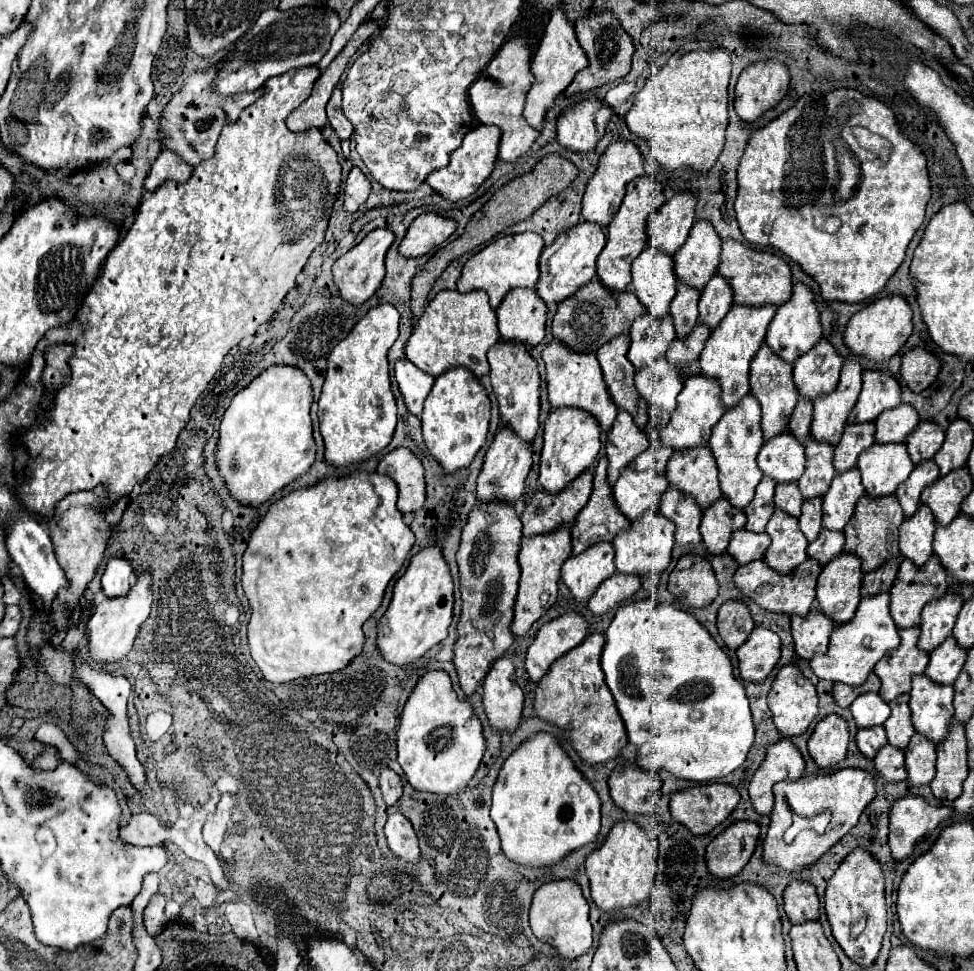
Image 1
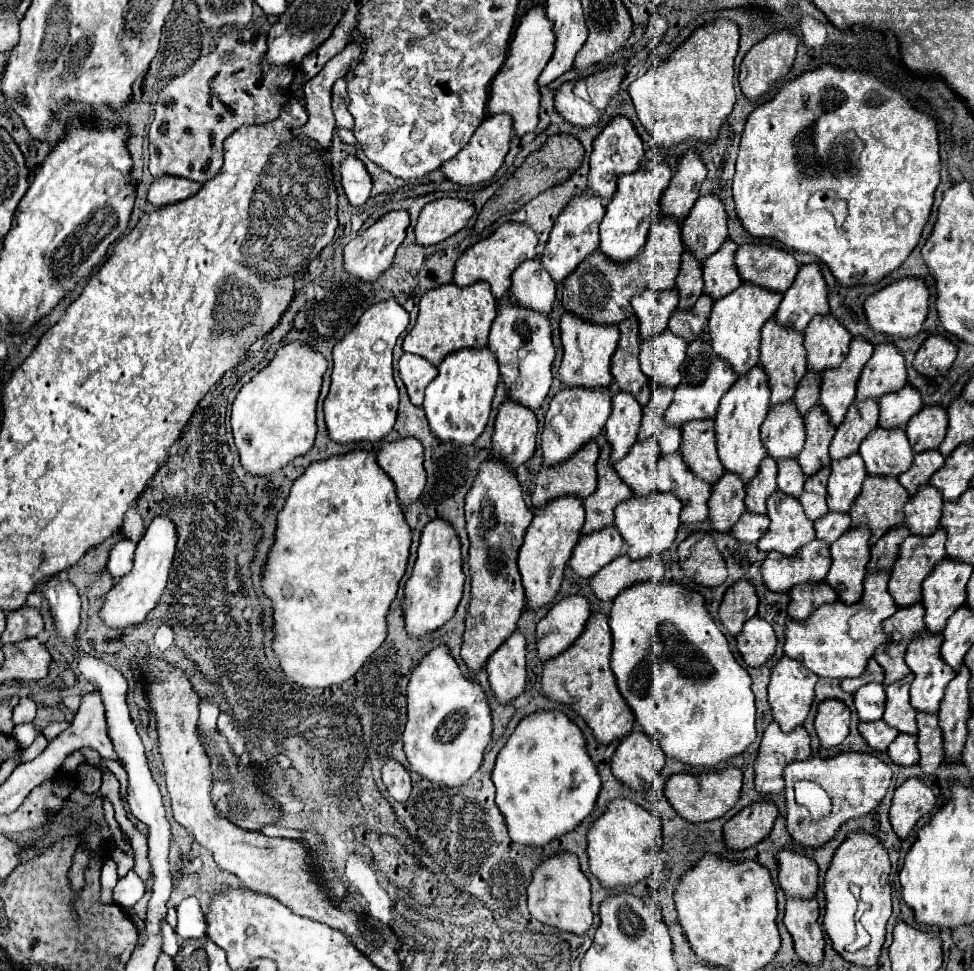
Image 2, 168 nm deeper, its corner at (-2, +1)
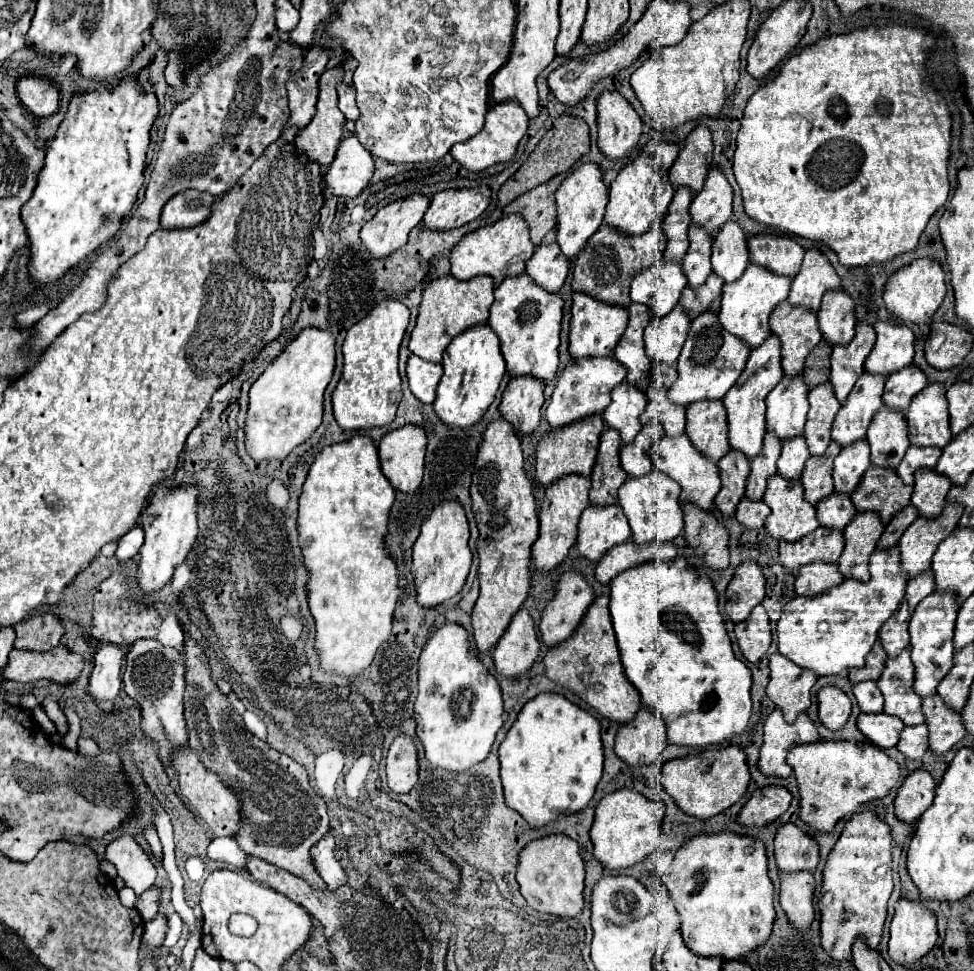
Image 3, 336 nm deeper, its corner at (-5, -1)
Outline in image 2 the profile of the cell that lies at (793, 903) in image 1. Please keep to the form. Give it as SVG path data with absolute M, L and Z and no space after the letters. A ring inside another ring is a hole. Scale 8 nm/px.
M789 848L777 852L779 886L787 896L815 896L817 890L817 864L813 858L797 854Z

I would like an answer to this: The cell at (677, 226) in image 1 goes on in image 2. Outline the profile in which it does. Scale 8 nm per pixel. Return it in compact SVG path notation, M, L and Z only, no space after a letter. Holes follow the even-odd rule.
M687 150L661 198L661 214L671 214L675 220L683 220L699 198L701 184L707 176L707 168L695 150Z

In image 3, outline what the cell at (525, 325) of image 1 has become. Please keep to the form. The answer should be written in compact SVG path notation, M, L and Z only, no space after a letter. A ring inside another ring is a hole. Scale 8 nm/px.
M558 244L538 246L534 256L526 262L526 274L534 278L538 286L544 286L550 294L556 294L566 280L568 260L560 252Z

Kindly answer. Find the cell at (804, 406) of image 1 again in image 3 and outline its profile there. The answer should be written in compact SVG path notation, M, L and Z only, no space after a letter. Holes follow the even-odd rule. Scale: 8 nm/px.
M820 342L806 358L806 366L804 366L804 382L808 386L808 390L812 390L812 386L820 386L822 382L828 382L830 376L830 354L832 354L832 346L828 342Z

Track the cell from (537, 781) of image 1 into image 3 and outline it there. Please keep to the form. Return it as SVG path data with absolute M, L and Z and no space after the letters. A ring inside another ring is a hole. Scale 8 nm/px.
M538 694L518 714L500 744L504 802L536 830L582 812L602 778L600 722L560 694Z

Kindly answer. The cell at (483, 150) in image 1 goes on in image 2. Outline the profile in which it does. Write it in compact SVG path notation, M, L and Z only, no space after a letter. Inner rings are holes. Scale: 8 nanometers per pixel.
M495 114L495 116L487 116L481 126L475 130L475 134L471 136L471 140L467 142L467 146L449 162L445 162L443 174L445 178L463 184L463 186L471 186L471 184L479 184L489 180L503 164L507 152L509 152L509 144L511 144L511 136L513 136L513 120L509 114Z

